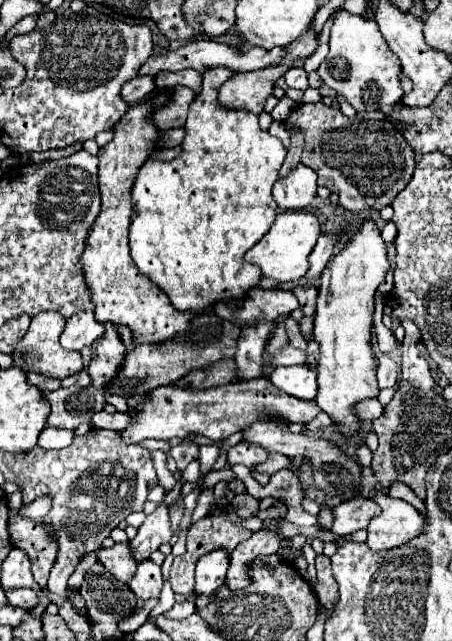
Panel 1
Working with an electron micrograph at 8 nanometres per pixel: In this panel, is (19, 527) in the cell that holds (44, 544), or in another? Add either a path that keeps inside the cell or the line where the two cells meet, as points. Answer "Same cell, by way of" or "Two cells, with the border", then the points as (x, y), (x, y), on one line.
Same cell, by way of (31, 538)

